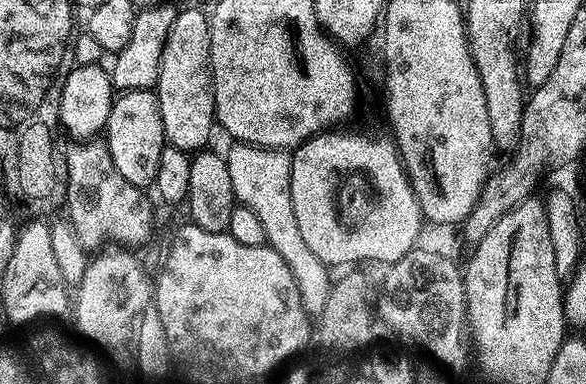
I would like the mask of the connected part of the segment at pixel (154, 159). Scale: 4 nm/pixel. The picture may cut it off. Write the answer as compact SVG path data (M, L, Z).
M127 90L118 93L114 97L103 137L109 145L111 160L115 160L115 168L119 168L123 180L142 188L152 187L155 172L159 172L159 156L163 156L163 148L167 145L156 93L153 90Z

